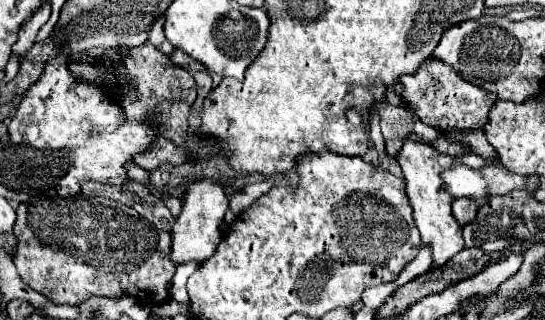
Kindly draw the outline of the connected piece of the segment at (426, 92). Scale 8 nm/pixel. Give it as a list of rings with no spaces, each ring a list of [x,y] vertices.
[[[430,56],[428,62],[424,62],[424,66],[420,66],[420,70],[416,70],[414,74],[402,76],[400,84],[402,84],[400,96],[404,106],[412,110],[414,116],[422,120],[426,126],[438,128],[442,132],[448,132],[452,128],[480,130],[488,122],[488,112],[498,100],[496,94],[466,82],[464,78],[458,76],[454,68],[446,66],[444,62],[438,62],[434,56]]]

